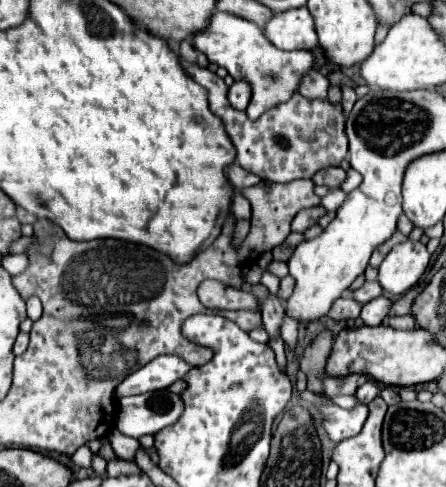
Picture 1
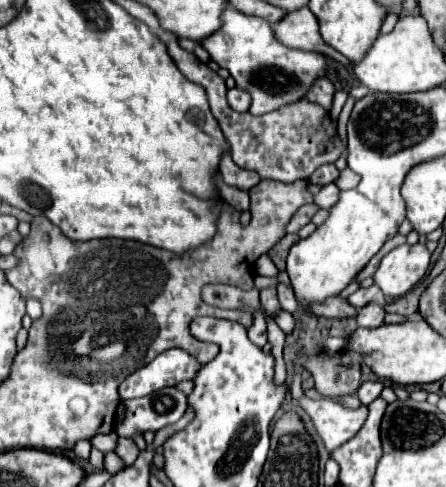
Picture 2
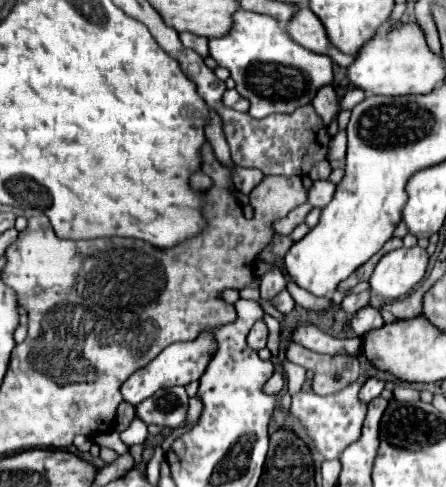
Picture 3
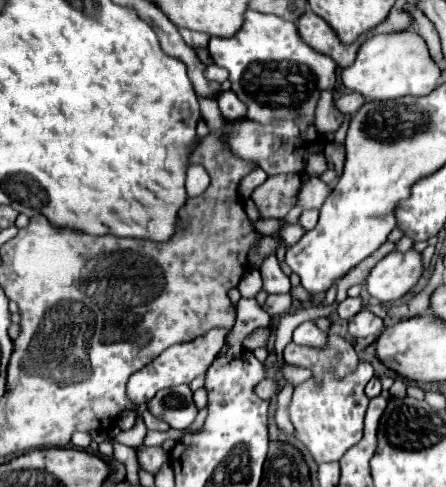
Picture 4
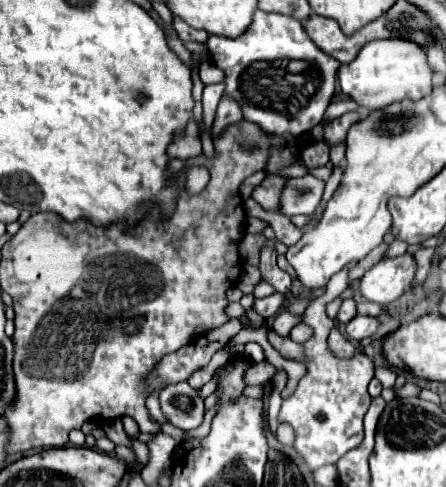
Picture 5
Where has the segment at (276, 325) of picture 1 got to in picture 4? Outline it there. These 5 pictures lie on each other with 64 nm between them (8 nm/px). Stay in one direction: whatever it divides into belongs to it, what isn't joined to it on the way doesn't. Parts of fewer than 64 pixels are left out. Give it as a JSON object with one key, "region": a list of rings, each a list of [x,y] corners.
{"region":[[[270,256],[264,260],[264,264],[260,266],[260,274],[264,280],[262,290],[266,294],[282,294],[282,292],[290,292],[290,280],[288,276],[280,270],[276,256]]]}

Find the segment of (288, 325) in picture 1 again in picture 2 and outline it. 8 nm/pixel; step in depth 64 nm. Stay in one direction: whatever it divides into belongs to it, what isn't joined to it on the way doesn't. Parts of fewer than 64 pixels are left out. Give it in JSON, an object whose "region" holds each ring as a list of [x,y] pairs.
{"region":[[[280,310],[280,312],[276,313],[274,319],[286,336],[292,333],[295,326],[295,319],[292,314],[287,311]]]}

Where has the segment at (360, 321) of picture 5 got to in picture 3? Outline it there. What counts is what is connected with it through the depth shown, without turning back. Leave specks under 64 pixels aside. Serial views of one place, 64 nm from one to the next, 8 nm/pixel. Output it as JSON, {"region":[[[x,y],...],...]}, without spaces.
{"region":[[[366,306],[360,312],[356,312],[356,316],[352,318],[350,326],[352,326],[352,330],[354,330],[356,336],[362,336],[368,330],[374,330],[374,328],[384,326],[384,320],[382,320],[382,314],[380,314],[378,308]]]}

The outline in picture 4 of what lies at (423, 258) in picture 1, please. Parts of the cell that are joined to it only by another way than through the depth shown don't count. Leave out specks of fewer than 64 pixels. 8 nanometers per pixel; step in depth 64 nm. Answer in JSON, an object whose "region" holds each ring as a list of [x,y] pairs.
{"region":[[[414,248],[408,252],[394,250],[372,268],[366,280],[366,290],[382,304],[396,302],[416,286],[422,272],[424,268],[420,252]]]}

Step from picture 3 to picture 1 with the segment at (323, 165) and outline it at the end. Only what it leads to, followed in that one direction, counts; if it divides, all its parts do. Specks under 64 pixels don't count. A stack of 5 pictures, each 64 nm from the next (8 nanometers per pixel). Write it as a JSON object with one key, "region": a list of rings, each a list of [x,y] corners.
{"region":[[[324,168],[320,170],[314,178],[314,184],[320,184],[320,186],[328,186],[328,188],[340,188],[346,180],[346,172],[342,168]]]}

